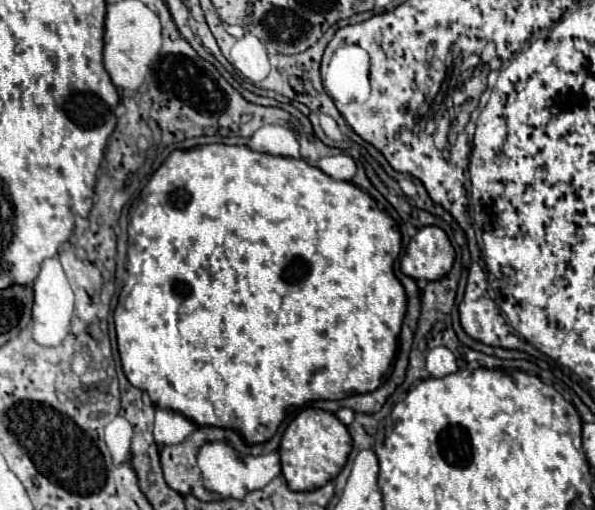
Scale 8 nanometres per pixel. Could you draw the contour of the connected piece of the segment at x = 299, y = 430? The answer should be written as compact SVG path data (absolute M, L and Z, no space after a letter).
M304 409L284 431L280 443L282 475L288 481L288 487L294 491L314 491L328 481L332 481L342 467L346 465L348 453L352 449L352 439L334 413L322 409Z

